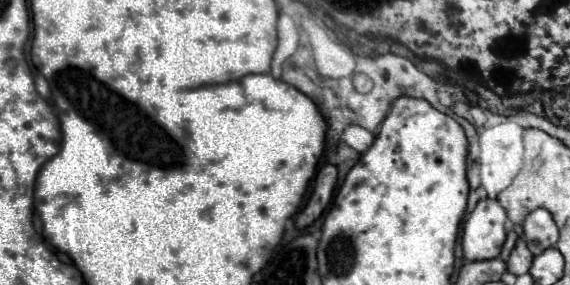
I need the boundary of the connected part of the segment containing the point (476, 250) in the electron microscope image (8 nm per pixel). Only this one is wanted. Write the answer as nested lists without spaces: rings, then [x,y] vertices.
[[[482,199],[464,223],[464,257],[470,261],[498,257],[506,241],[506,219],[506,211],[498,199]]]

